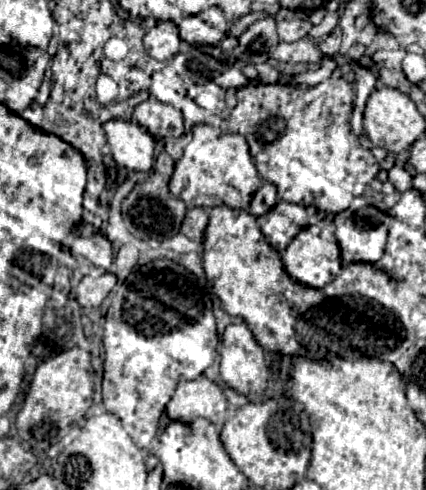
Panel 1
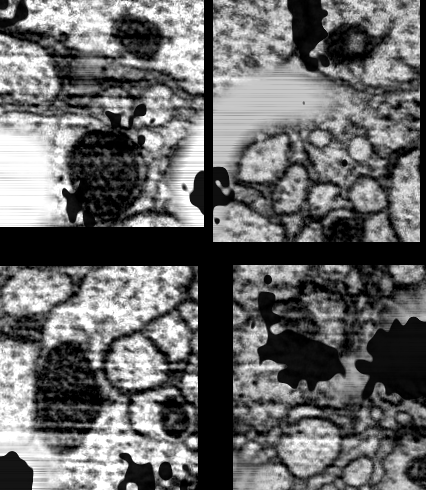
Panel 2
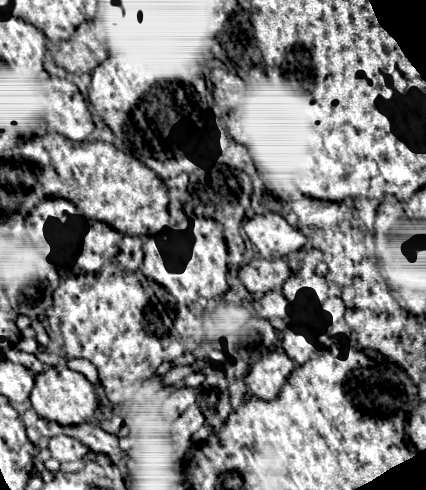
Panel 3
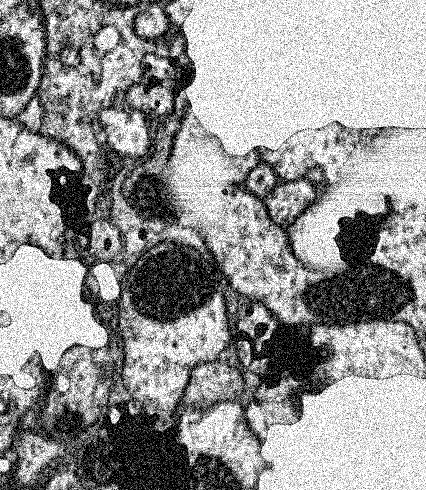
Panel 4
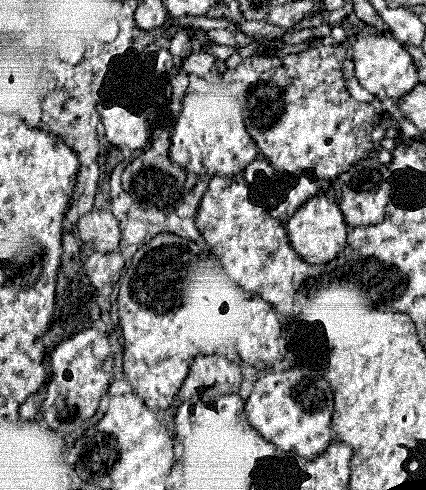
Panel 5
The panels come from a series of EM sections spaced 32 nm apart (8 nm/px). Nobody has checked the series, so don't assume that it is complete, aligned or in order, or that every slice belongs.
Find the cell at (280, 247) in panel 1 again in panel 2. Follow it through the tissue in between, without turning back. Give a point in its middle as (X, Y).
(171, 334)

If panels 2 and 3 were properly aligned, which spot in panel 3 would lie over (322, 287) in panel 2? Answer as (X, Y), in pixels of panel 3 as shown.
(202, 319)

